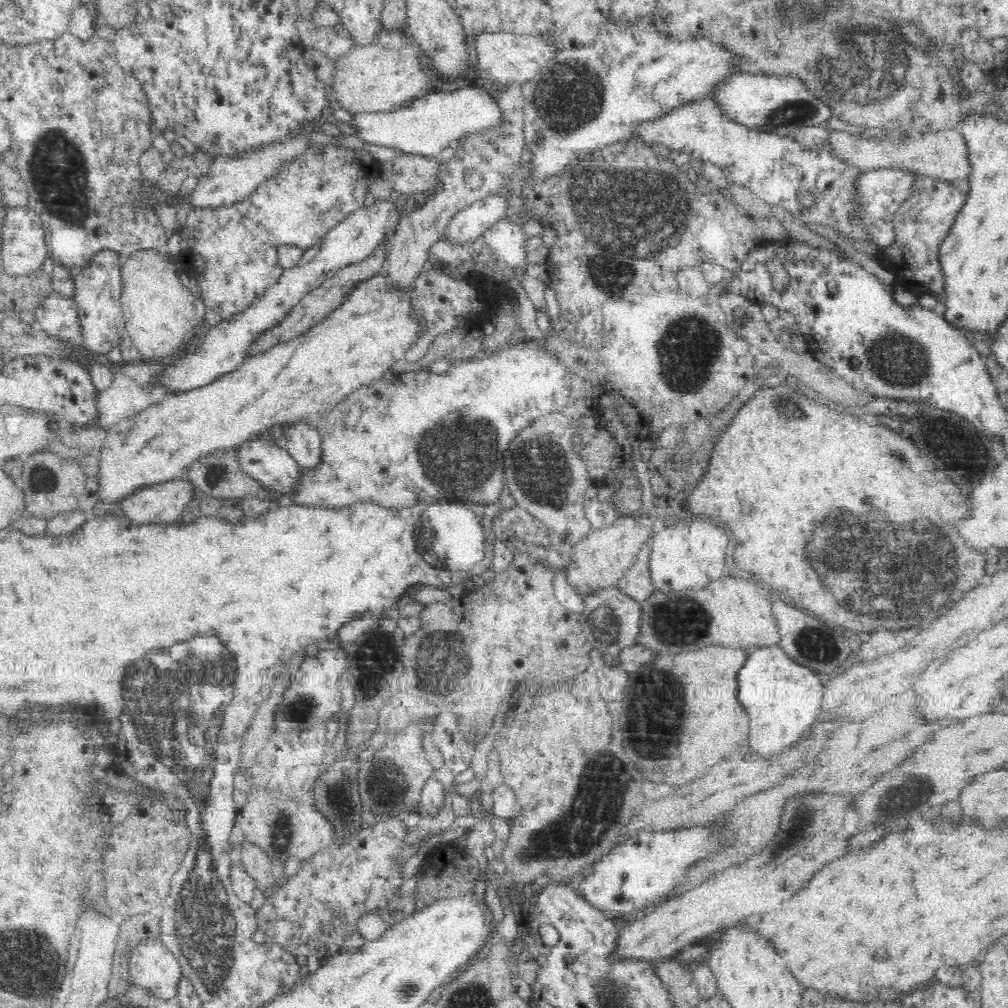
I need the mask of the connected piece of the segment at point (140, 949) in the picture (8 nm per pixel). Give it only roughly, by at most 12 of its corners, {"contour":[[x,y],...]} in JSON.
{"contour":[[138,938],[130,979],[158,998],[176,998],[177,957],[158,938]]}

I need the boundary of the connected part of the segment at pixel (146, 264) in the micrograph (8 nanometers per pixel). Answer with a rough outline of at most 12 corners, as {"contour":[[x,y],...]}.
{"contour":[[158,249],[120,263],[125,333],[173,358],[195,334],[194,296]]}

